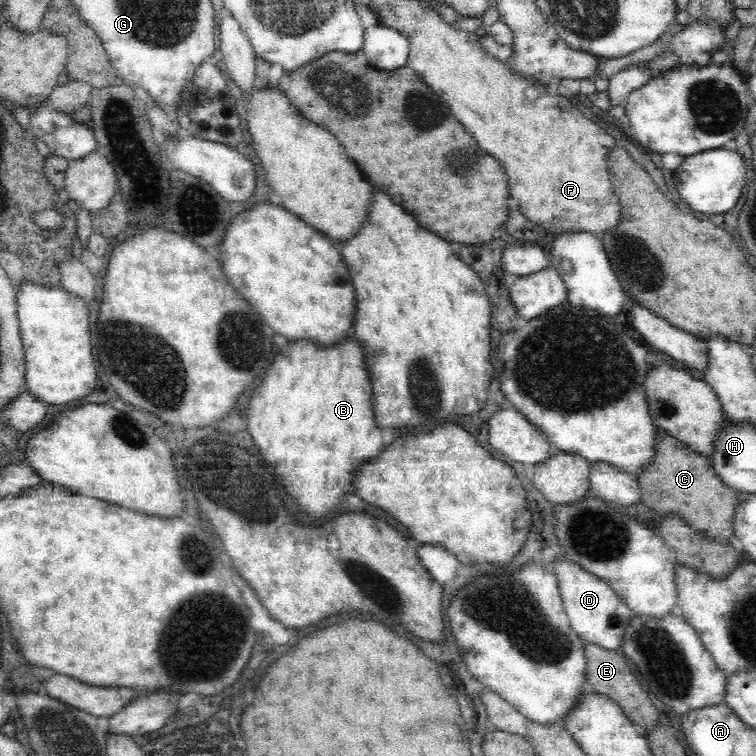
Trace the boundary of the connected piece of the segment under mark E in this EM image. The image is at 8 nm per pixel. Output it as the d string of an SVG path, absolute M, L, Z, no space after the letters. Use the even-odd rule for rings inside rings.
M585 644L584 658L586 663L584 682L587 689L610 697L641 730L649 729L662 721L661 712L654 707L650 696L630 672L630 663L620 655L618 650L606 650L596 644Z

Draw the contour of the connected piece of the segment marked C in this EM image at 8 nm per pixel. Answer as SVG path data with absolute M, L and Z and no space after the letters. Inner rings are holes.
M656 429L653 456L636 474L640 485L640 499L656 512L656 516L676 514L694 530L717 539L727 537L733 541L731 524L739 492L724 485L713 473L708 458L690 450L684 442Z

